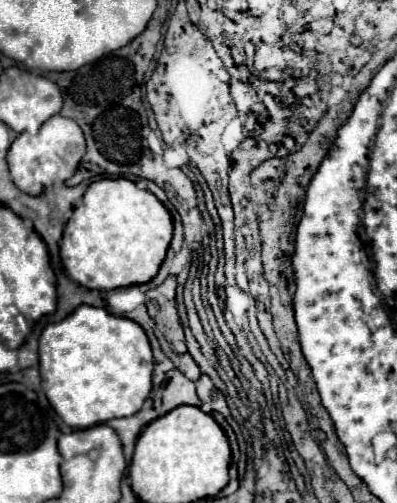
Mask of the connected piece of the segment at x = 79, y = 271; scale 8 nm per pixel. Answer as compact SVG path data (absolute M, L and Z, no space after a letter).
M125 178L93 182L69 218L61 240L67 276L89 290L115 290L153 280L173 236L171 214L149 192Z

